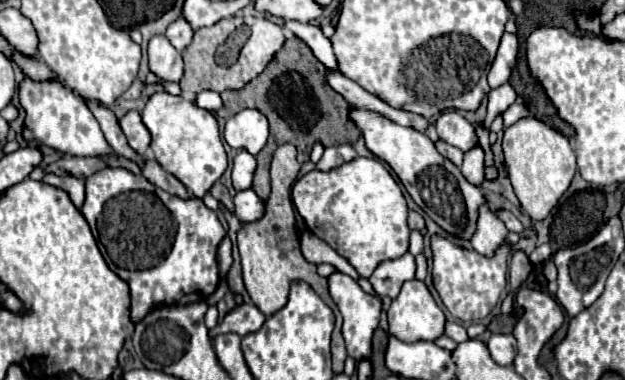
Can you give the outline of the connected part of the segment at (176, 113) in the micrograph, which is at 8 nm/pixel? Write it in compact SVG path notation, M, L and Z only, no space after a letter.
M155 92L141 116L153 138L151 150L155 160L163 166L163 170L183 182L195 198L203 198L227 168L227 154L219 138L217 118L211 112L197 108L195 102L171 96L169 92Z

